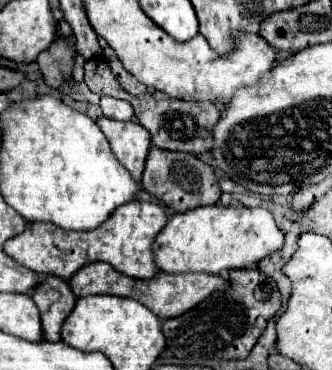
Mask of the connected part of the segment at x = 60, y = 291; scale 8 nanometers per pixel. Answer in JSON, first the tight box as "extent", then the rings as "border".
{"extent":[31,277,77,343],"border":[[[41,277],[41,287],[31,297],[41,311],[45,339],[51,343],[61,341],[61,327],[77,301],[69,283],[59,277]]]}

